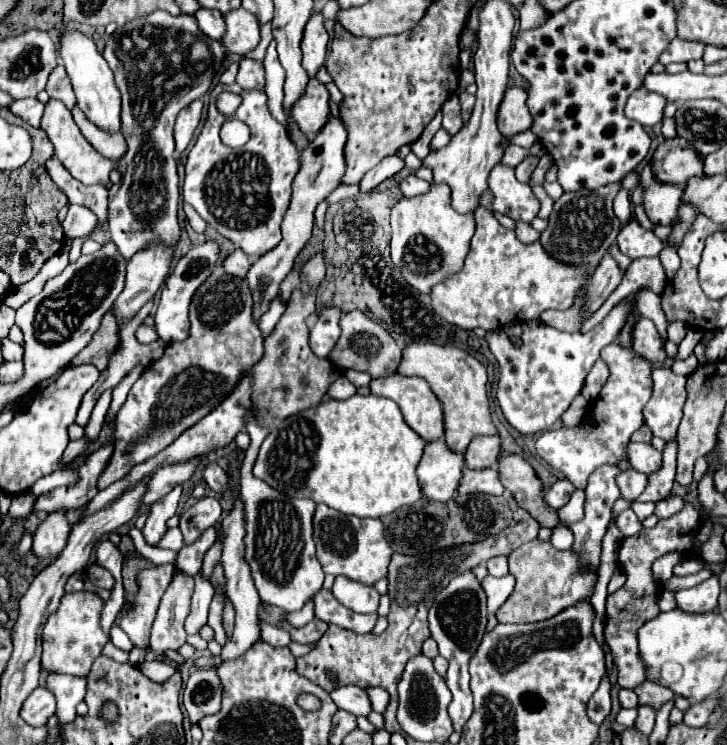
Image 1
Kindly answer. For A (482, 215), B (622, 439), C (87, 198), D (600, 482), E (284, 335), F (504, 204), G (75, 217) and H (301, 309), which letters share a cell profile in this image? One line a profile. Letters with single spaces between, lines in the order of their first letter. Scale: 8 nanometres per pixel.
A
B
C
D
E H
F
G

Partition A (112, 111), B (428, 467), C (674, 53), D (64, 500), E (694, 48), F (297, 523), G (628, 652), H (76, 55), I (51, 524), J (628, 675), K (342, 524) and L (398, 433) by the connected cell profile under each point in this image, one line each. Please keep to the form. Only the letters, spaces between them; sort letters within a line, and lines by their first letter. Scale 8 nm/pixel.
A H
B
C E
D
F
G J
I
K
L

